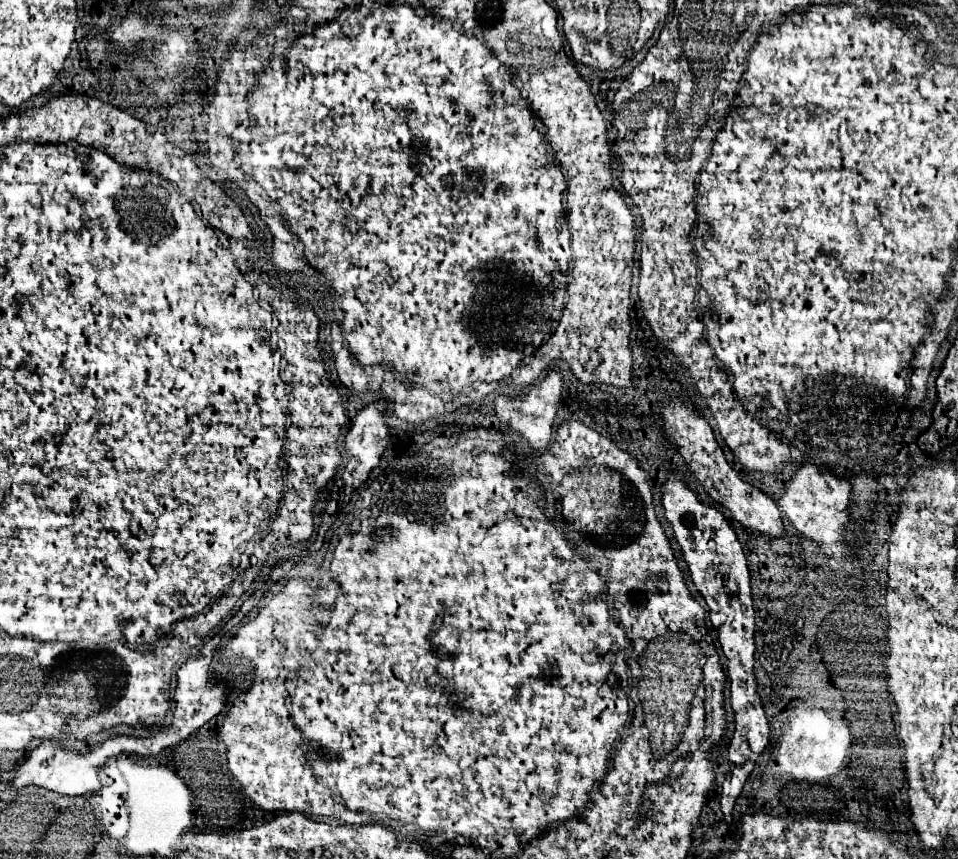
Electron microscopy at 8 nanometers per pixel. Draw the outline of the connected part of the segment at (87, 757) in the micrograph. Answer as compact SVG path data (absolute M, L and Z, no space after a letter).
M111 737L87 753L75 753L75 751L61 747L57 741L45 739L45 741L41 741L39 747L35 747L29 753L29 759L19 769L15 769L11 773L3 773L1 779L9 781L13 789L21 789L25 785L39 785L49 791L57 791L61 795L83 795L89 791L97 791L97 789L101 789L99 767L111 755L119 755L119 739L121 737L115 737L115 751L113 751L113 737Z

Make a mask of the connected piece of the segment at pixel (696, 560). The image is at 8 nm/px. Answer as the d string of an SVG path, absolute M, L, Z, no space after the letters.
M669 469L667 479L661 485L661 497L665 507L665 519L673 527L675 539L683 551L683 557L689 565L691 579L699 593L707 601L709 619L717 629L721 649L729 659L727 675L731 679L731 707L735 713L735 733L729 743L729 771L721 785L721 809L725 821L730 825L732 835L737 833L731 811L735 799L739 797L745 779L749 777L755 759L763 753L769 743L769 725L761 705L761 697L757 693L757 677L753 671L755 665L755 611L751 601L751 585L749 585L749 569L745 561L745 553L741 543L737 541L735 531L723 517L723 513L707 505L699 499L697 491L691 491L689 485L681 479L681 471Z

